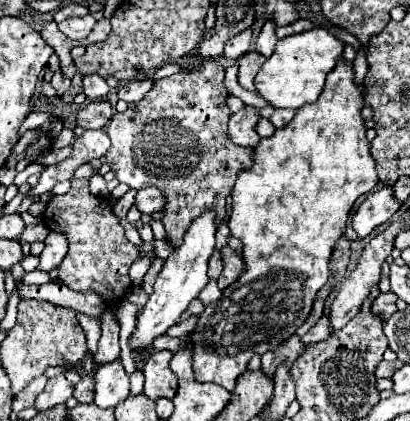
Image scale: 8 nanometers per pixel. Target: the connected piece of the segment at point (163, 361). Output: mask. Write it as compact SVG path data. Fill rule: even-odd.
M154 351L144 367L142 367L142 373L146 377L146 383L144 383L144 393L150 397L150 399L160 399L160 397L168 397L172 399L174 393L176 393L176 387L178 387L178 377L176 373L170 369L170 361L172 361L174 353L172 351Z

